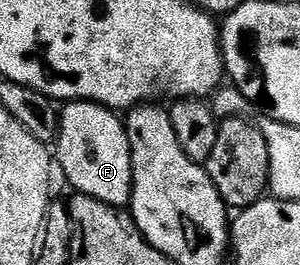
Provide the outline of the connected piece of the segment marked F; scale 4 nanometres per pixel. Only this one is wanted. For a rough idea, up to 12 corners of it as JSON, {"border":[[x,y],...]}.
{"border":[[69,101],[56,164],[75,193],[122,210],[132,150],[113,108]]}

